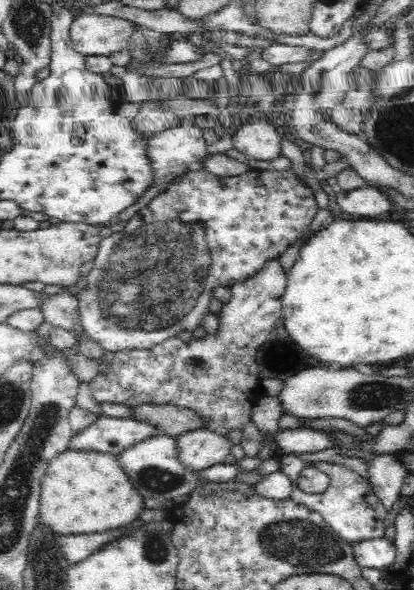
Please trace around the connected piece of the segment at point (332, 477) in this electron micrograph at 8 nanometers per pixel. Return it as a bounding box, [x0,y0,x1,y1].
[278,454,387,544]

